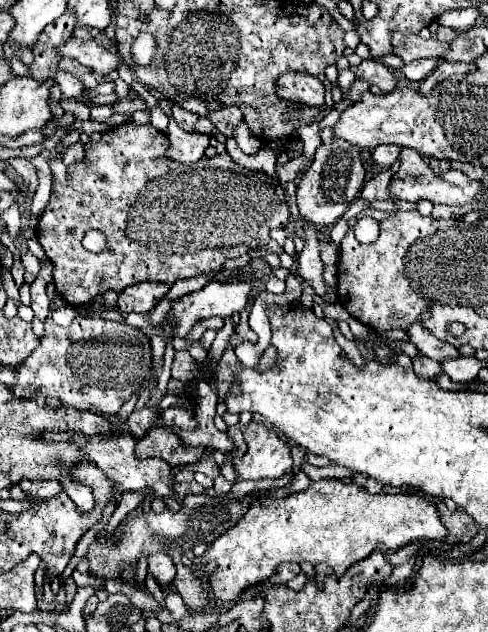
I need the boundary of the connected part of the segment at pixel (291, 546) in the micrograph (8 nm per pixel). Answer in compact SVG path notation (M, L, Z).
M320 479L310 481L308 489L300 493L290 493L288 497L260 497L248 509L248 513L232 527L228 533L220 535L202 557L196 557L196 563L214 561L218 565L216 573L208 575L210 587L214 595L222 601L230 601L240 595L240 591L248 585L260 583L274 575L276 565L280 561L310 561L320 563L326 561L337 577L354 565L356 561L368 557L368 553L380 551L396 551L418 539L436 539L446 541L446 527L442 525L436 507L420 495L372 495L362 485L354 481L338 481L338 479Z

